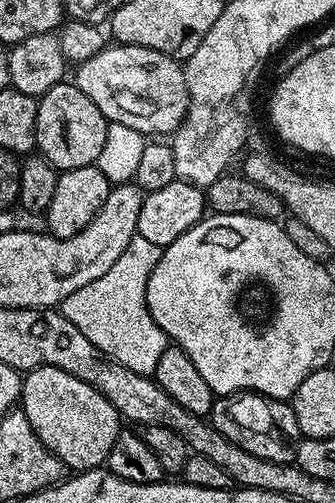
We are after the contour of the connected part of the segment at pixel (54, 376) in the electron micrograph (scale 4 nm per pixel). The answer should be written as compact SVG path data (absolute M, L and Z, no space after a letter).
M42 366L34 368L23 377L20 385L19 407L30 418L30 426L34 426L34 434L54 455L62 461L73 473L88 472L92 468L98 468L108 463L110 446L118 438L122 430L122 417L119 412L94 390L94 386L86 386L82 378L74 378L74 374L66 374L66 370L58 370L58 366Z

